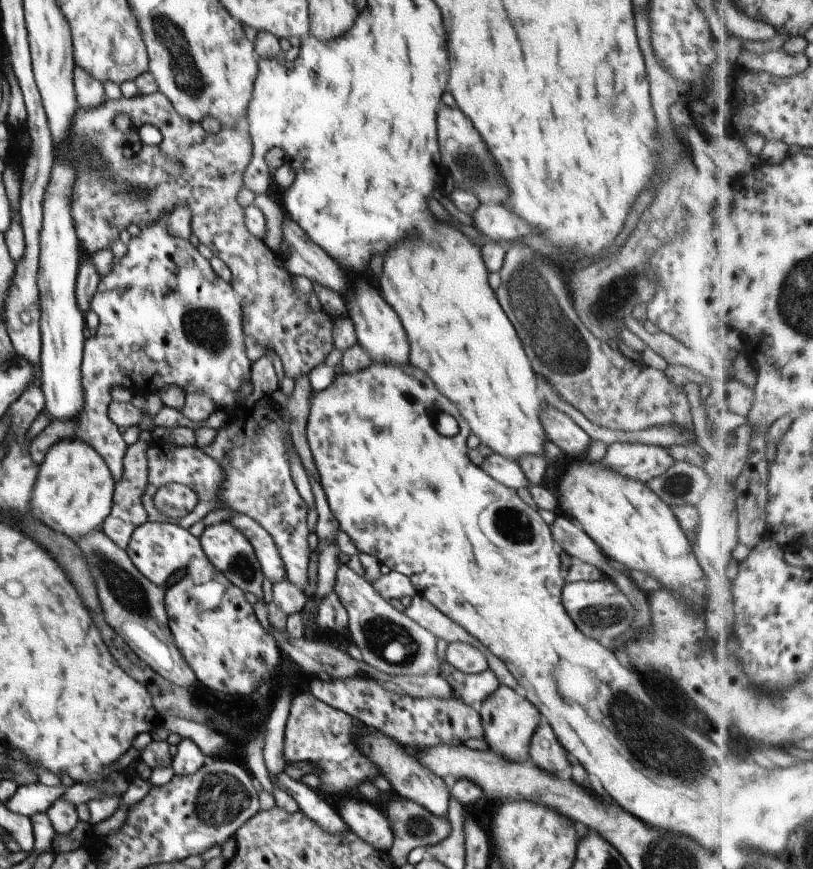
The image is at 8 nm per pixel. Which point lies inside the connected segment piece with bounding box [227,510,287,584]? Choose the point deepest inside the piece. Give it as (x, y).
(264, 546)

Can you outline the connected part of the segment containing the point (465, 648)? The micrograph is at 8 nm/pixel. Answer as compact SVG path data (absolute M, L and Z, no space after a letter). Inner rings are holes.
M452 642L448 645L446 662L466 674L480 674L488 670L486 656L472 644L463 642Z

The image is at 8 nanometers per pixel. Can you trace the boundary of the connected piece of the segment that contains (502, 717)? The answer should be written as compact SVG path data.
M500 686L482 702L474 702L471 707L480 714L482 726L484 726L484 736L490 752L510 760L510 762L518 762L518 760L526 760L528 756L528 742L532 738L532 732L536 730L540 712L528 702L527 698L516 694L514 690L510 690L508 686Z

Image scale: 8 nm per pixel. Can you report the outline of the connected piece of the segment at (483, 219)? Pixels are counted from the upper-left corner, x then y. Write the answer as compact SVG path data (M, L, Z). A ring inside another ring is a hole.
M481 204L472 215L476 224L480 224L482 231L492 241L516 241L522 236L531 234L531 228L520 222L518 216L510 214L510 208L500 204Z

